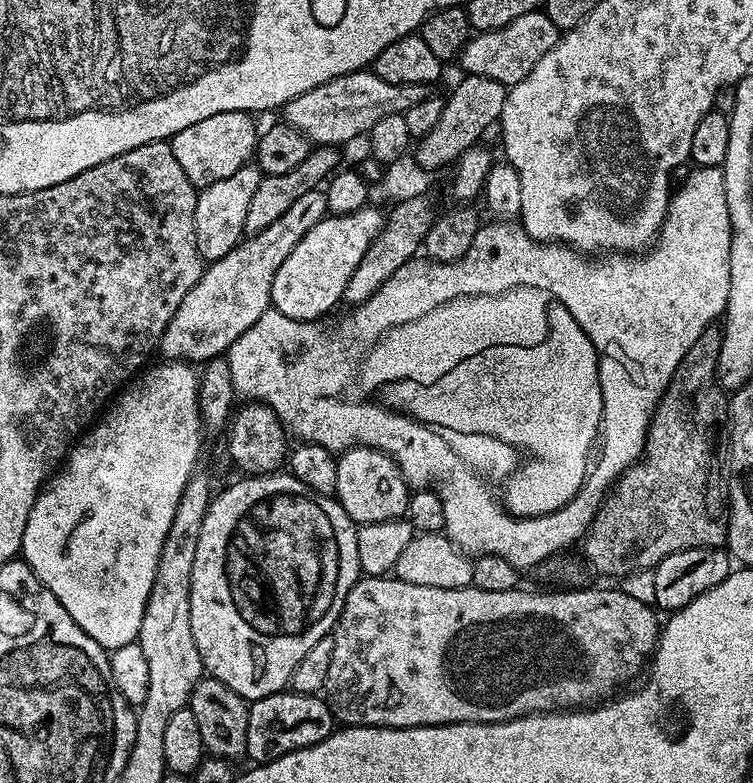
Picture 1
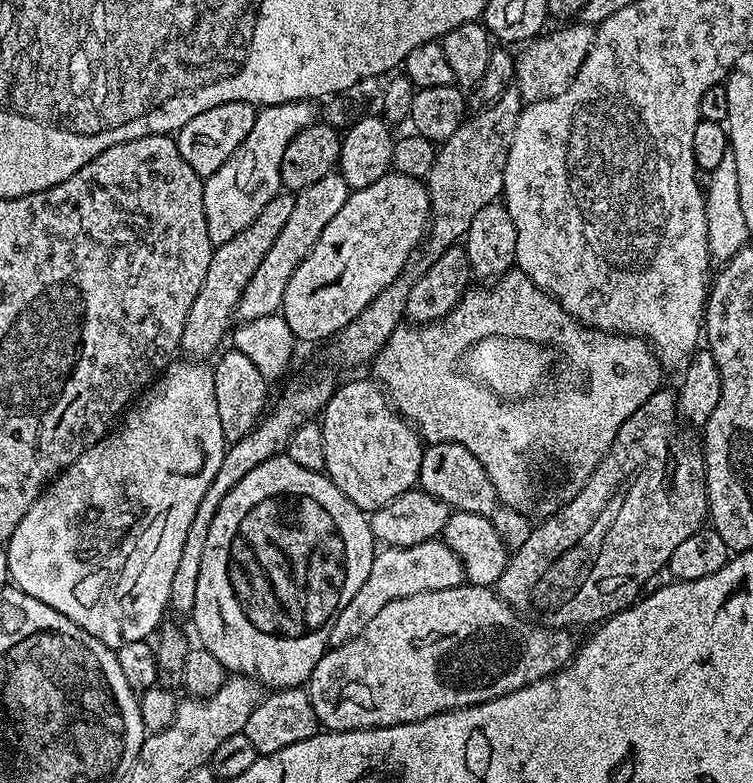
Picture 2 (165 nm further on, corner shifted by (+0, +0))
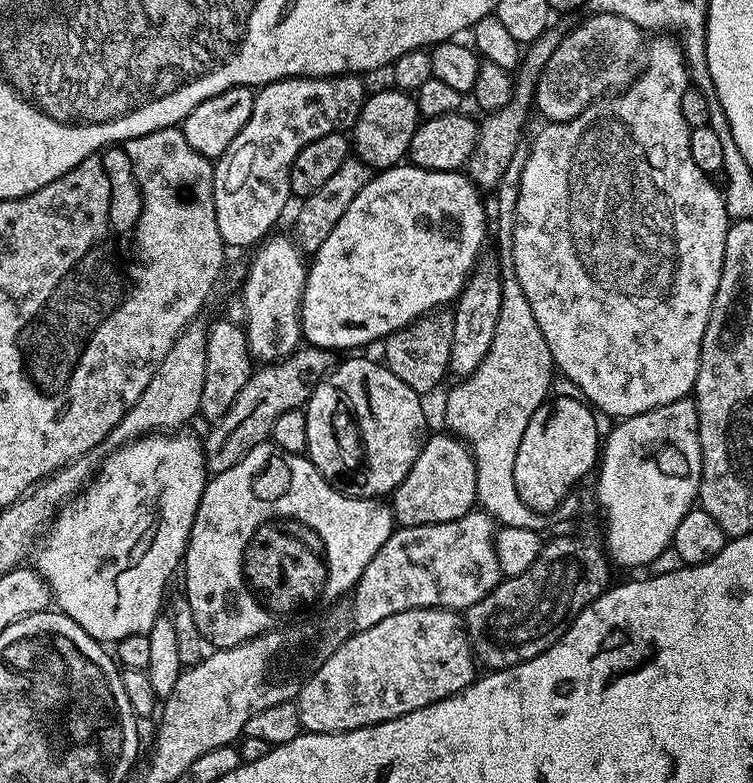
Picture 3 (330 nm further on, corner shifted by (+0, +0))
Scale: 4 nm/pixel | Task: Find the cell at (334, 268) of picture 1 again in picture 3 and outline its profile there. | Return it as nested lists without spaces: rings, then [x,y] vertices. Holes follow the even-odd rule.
[[[401,162],[395,168],[385,168],[377,171],[373,175],[370,182],[366,182],[366,186],[362,190],[358,190],[358,198],[354,198],[354,202],[350,202],[350,207],[346,209],[346,214],[342,214],[342,218],[338,218],[338,226],[334,226],[334,230],[330,230],[330,238],[326,238],[326,242],[322,242],[322,246],[311,257],[308,264],[308,277],[306,278],[306,286],[302,294],[302,302],[300,303],[300,335],[305,341],[313,348],[326,348],[329,350],[337,350],[336,348],[356,348],[352,350],[364,350],[367,344],[372,344],[383,341],[390,333],[396,332],[400,328],[405,328],[406,325],[412,324],[415,320],[419,320],[421,316],[443,309],[445,306],[451,305],[459,296],[461,290],[464,288],[464,283],[468,281],[469,276],[472,275],[474,269],[477,267],[478,261],[481,259],[480,251],[484,248],[484,239],[489,239],[490,236],[490,216],[484,213],[484,200],[482,197],[481,189],[477,188],[463,171],[449,171],[449,172],[435,172],[432,169],[422,169],[416,167],[411,162]]]

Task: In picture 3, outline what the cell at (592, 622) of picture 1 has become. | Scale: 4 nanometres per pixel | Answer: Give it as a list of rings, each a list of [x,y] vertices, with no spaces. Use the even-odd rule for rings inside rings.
[[[415,608],[414,610],[402,610],[402,614],[390,614],[390,618],[382,618],[378,626],[370,626],[361,632],[353,631],[347,641],[326,658],[321,666],[305,683],[298,697],[298,707],[300,709],[300,727],[304,732],[349,732],[355,728],[365,728],[371,724],[381,724],[387,720],[393,720],[399,716],[410,714],[414,710],[422,710],[434,702],[444,700],[447,696],[458,694],[463,688],[469,688],[472,681],[477,679],[477,661],[466,631],[465,621],[459,611],[451,608]]]

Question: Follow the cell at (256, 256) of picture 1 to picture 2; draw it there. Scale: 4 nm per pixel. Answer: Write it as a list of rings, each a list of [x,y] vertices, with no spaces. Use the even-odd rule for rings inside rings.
[[[339,171],[326,174],[326,178],[314,182],[314,186],[306,186],[306,190],[295,193],[296,201],[294,210],[290,213],[290,222],[286,222],[286,227],[283,228],[282,234],[278,234],[274,246],[270,246],[270,254],[262,258],[258,270],[254,270],[254,278],[250,278],[250,282],[246,282],[246,290],[242,290],[242,298],[236,307],[237,321],[275,316],[283,309],[286,286],[294,270],[298,270],[298,266],[308,257],[318,238],[322,238],[322,230],[330,226],[330,218],[334,218],[334,214],[338,214],[338,210],[346,206],[349,195],[348,183],[340,177]]]

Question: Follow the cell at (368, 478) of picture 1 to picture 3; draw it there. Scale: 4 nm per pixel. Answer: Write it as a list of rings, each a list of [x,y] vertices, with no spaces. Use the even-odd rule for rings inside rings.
[[[356,354],[353,360],[344,360],[318,382],[314,394],[308,400],[306,414],[306,453],[317,470],[329,484],[346,496],[384,498],[396,491],[404,481],[410,466],[424,448],[429,435],[428,416],[424,413],[421,393],[415,392],[398,374],[388,369],[379,359],[367,360],[364,354]]]

